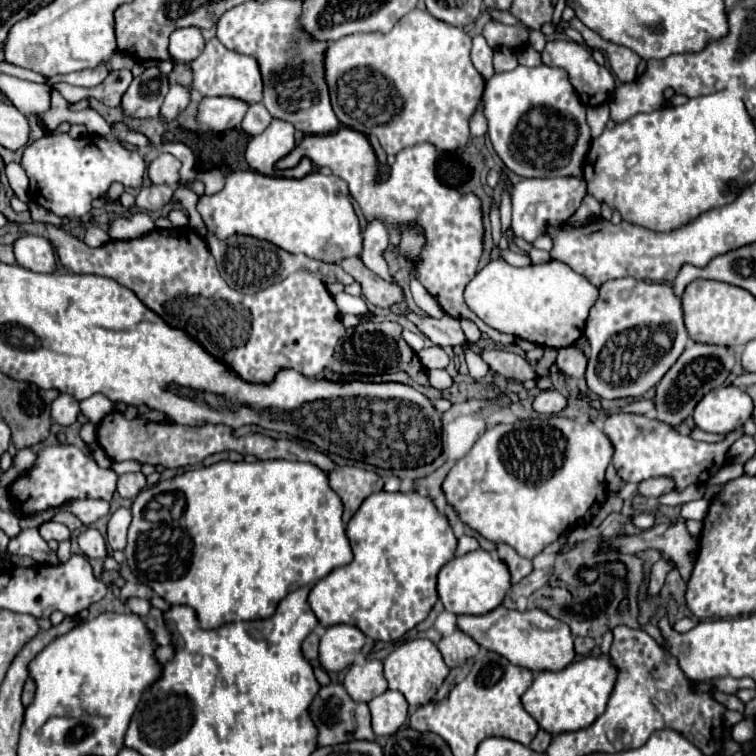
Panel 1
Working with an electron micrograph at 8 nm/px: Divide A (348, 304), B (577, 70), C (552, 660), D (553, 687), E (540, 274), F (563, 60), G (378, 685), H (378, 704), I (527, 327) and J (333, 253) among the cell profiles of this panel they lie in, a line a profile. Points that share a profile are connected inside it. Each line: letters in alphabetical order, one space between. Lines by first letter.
A
B F
C
D
E I
G
H
J

